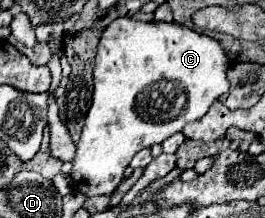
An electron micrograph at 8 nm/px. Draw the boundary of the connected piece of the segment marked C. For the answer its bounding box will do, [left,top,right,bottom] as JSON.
[71,18,229,198]

